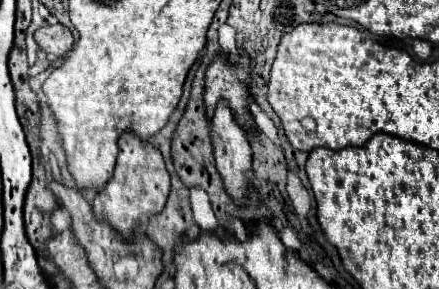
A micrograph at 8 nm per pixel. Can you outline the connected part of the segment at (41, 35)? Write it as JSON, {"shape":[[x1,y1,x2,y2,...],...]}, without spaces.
{"shape":[[54,24,54,26,42,26,36,30,34,34,38,46,46,52,46,54,54,54,58,58,64,58,72,44,74,44,74,38,72,38,72,32,68,28,64,28,62,24]]}

